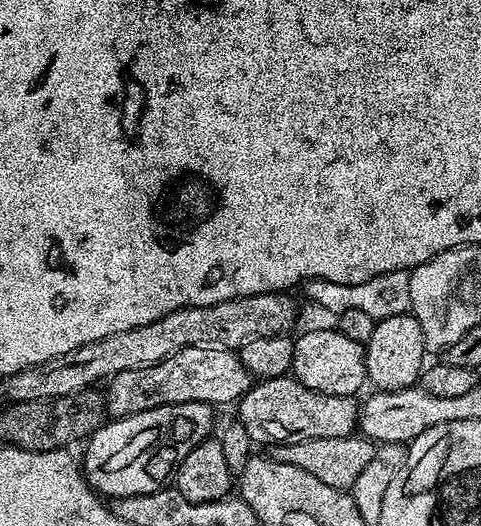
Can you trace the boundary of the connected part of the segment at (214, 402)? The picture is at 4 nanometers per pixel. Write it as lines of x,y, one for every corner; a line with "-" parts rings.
185,348
147,368
124,370
110,377
105,385
104,395
107,413
117,418
180,402
204,402
211,406
233,405
241,400
250,387
250,371
242,364
241,355
237,351

